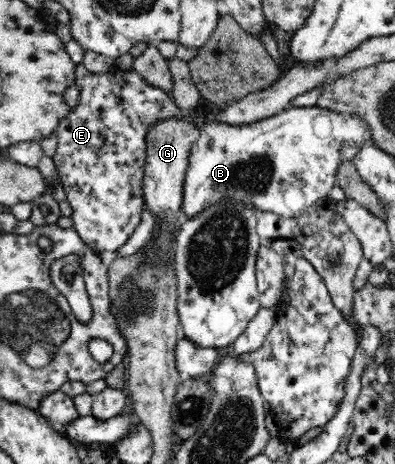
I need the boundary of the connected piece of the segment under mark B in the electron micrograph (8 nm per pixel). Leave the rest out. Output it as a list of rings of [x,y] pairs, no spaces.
[[[287,107],[277,115],[255,123],[233,125],[222,121],[209,122],[191,146],[188,167],[183,181],[183,199],[180,205],[181,226],[197,217],[214,203],[235,201],[248,209],[271,212],[283,218],[298,218],[315,201],[326,197],[337,186],[335,173],[343,159],[352,160],[366,144],[374,143],[368,123],[355,114],[337,114],[327,108]]]

